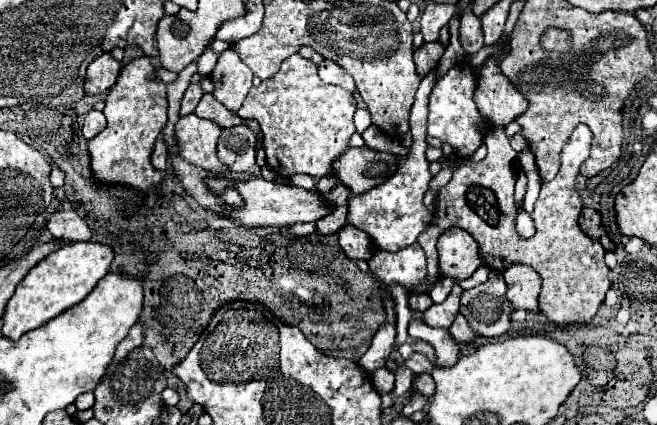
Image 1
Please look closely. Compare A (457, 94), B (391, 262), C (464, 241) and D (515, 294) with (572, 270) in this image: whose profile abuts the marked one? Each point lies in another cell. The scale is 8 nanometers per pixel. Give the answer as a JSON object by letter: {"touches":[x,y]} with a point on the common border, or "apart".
{"A":{"touches":[487,134]},"B":{"touches":[426,264]},"C":{"touches":[466,232]},"D":{"touches":[534,270]}}

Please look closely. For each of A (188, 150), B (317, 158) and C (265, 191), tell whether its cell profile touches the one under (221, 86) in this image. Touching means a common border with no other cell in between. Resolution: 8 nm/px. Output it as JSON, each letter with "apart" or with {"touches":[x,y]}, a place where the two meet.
{"A":"apart","B":{"touches":[244,99]},"C":"apart"}

